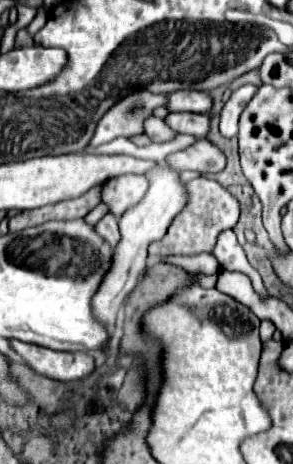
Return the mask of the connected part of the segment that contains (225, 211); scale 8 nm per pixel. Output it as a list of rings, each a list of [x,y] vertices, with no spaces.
[[[201,176],[201,178],[195,178],[195,180],[187,182],[187,190],[189,190],[189,204],[177,216],[177,220],[173,220],[173,224],[169,226],[169,232],[163,236],[163,240],[157,240],[149,246],[151,256],[211,252],[219,232],[227,230],[227,228],[233,228],[237,224],[237,220],[239,220],[239,202],[219,182]]]

